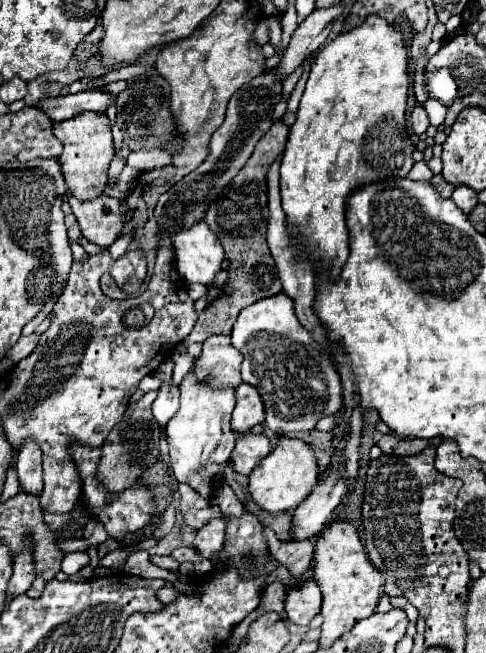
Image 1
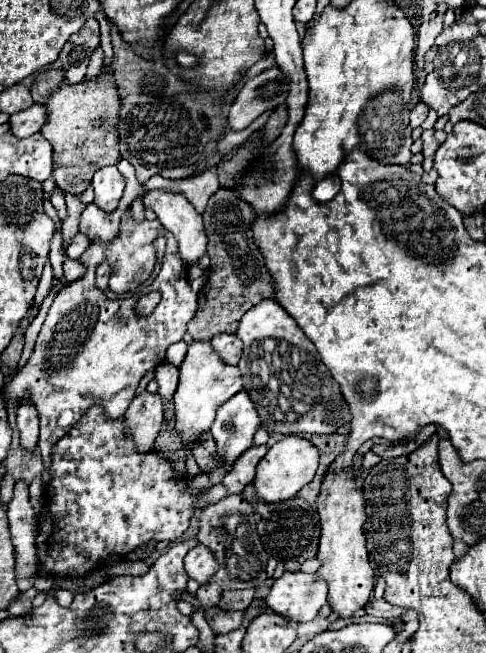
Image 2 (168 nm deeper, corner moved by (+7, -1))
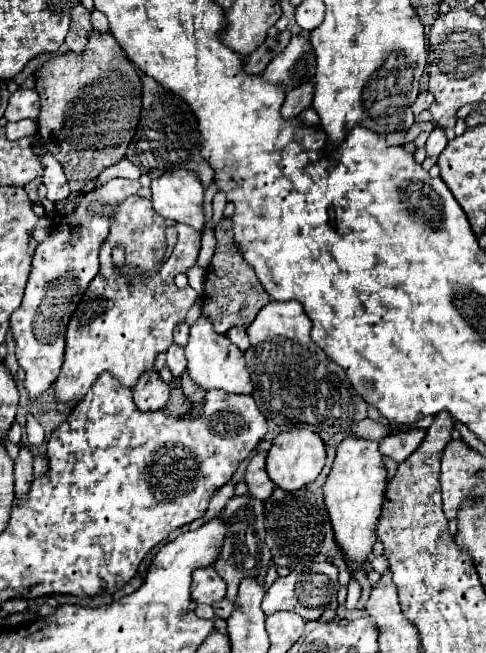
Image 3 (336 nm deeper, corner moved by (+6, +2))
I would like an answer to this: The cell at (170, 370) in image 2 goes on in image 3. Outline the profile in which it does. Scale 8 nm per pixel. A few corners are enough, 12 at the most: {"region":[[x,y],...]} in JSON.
{"region":[[178,344],[166,352],[166,366],[178,380],[186,370],[184,348]]}

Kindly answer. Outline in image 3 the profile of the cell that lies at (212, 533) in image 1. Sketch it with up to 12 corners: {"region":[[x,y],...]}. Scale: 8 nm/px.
{"region":[[214,566],[192,574],[192,600],[214,604],[226,584]]}

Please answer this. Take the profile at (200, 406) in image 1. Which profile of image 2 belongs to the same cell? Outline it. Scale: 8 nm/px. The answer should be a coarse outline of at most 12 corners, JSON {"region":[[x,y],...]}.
{"region":[[207,341],[189,345],[173,395],[185,469],[197,475],[191,441],[217,407],[243,389],[239,367]]}

